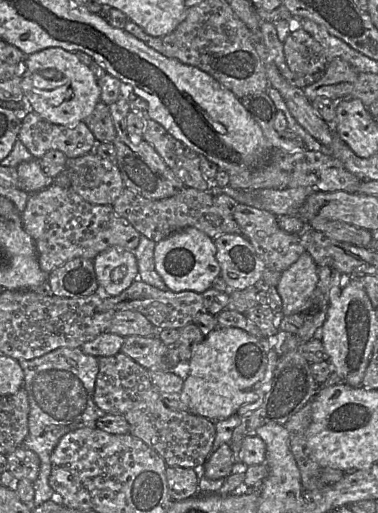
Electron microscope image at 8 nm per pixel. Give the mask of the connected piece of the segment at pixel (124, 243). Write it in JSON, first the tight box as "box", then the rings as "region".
{"box":[21,182,141,274],"region":[[[53,182],[50,186],[30,193],[21,212],[22,226],[33,238],[40,267],[49,274],[74,258],[94,258],[110,247],[133,252],[141,234],[124,218],[118,216],[111,205],[95,205],[85,201],[70,188]]]}

